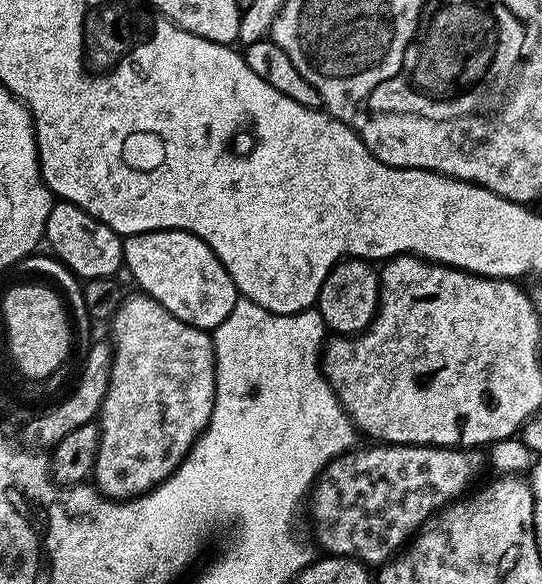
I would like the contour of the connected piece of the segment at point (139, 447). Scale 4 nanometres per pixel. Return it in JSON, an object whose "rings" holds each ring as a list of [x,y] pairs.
{"rings":[[[144,293],[134,294],[122,300],[111,322],[113,366],[99,414],[99,455],[92,476],[95,488],[112,501],[131,501],[148,494],[185,462],[185,456],[209,426],[217,394],[217,360],[212,336],[204,329],[183,323]]]}

